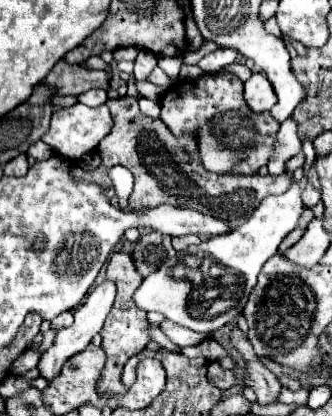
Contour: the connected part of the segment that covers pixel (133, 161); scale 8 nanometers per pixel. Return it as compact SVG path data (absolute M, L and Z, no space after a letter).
M118 97L106 101L112 119L114 129L104 141L98 145L98 155L102 157L102 165L98 171L82 171L72 169L80 181L96 183L100 187L112 187L108 175L108 169L114 165L124 165L134 175L134 191L128 199L130 207L134 211L140 209L152 209L162 203L174 205L174 207L188 207L196 209L204 215L212 215L216 219L234 221L238 217L246 217L260 205L260 201L268 195L282 195L290 189L294 177L288 173L282 173L278 177L272 175L216 175L202 169L196 141L192 137L174 137L170 129L162 123L162 119L152 119L140 113L136 97Z

